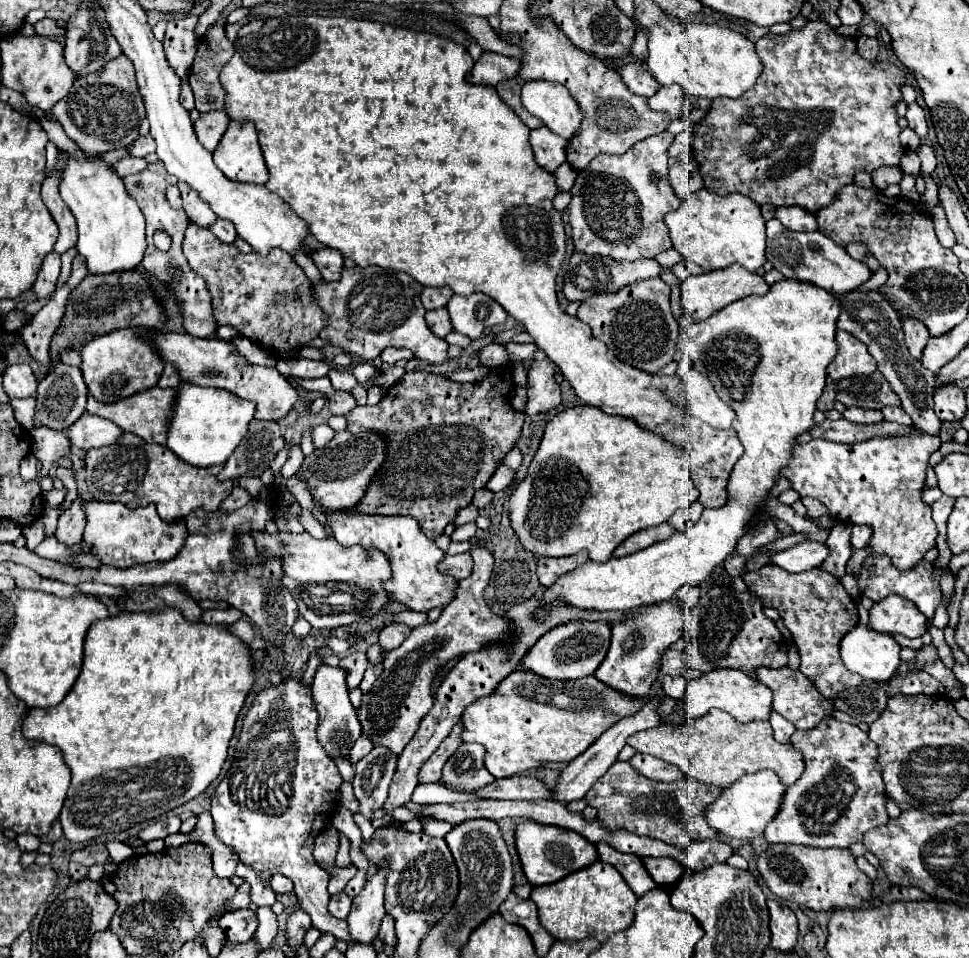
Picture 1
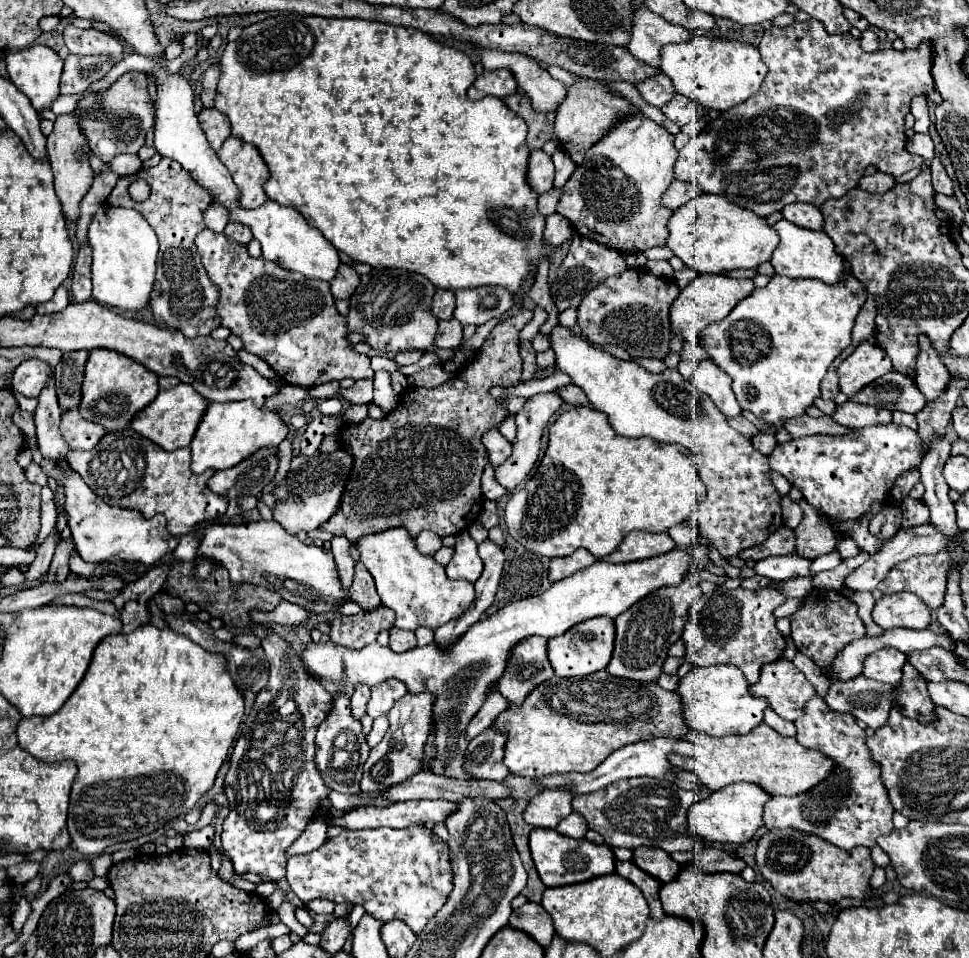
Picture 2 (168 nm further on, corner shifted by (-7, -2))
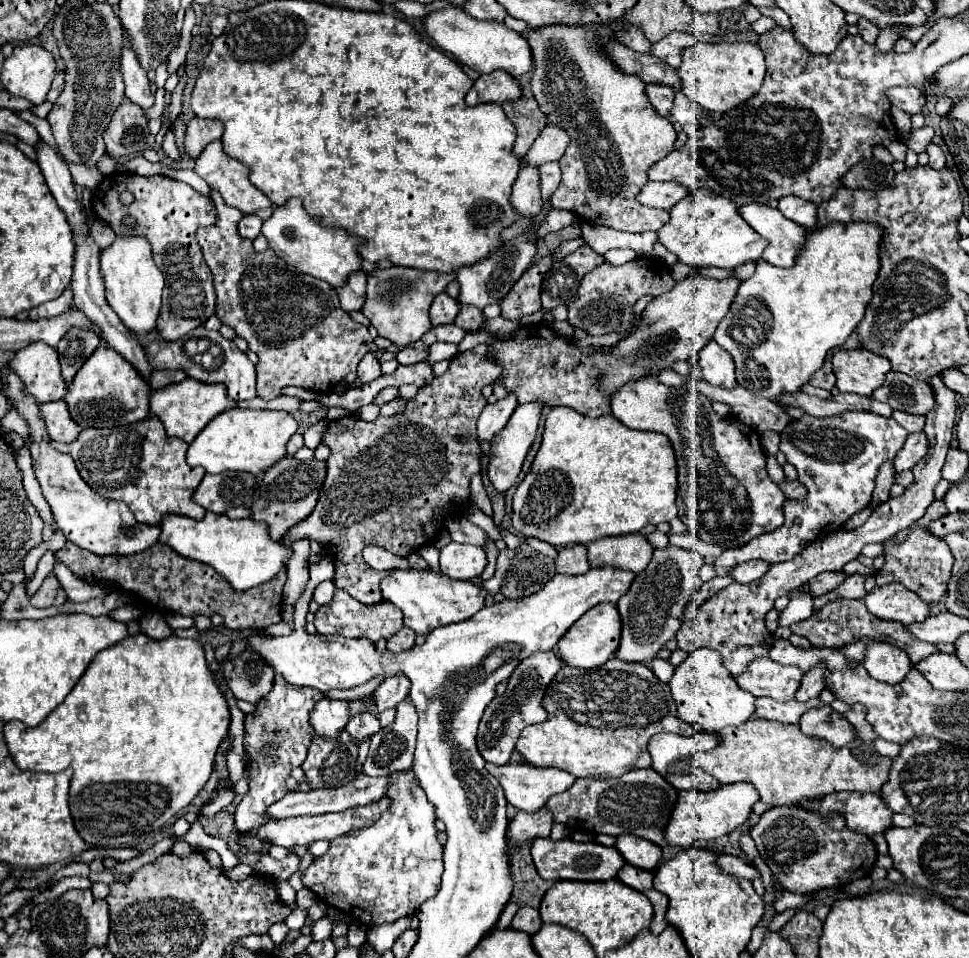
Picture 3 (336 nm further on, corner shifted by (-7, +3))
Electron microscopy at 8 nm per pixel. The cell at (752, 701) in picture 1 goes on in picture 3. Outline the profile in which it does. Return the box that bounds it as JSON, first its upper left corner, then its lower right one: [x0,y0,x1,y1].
[668,647,756,731]

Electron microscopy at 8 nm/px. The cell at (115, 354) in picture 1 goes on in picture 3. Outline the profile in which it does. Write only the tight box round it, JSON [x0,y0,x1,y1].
[64,345,150,427]

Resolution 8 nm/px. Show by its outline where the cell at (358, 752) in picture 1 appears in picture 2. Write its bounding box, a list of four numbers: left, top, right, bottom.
[366,716,388,748]

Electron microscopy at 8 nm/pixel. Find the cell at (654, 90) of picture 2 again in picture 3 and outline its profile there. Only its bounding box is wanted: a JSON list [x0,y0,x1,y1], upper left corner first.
[646,85,674,117]

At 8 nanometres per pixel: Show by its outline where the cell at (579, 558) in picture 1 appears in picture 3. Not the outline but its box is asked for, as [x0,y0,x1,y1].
[556,545,590,575]

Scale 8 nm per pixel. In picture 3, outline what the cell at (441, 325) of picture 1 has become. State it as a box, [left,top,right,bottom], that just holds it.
[422,323,466,345]

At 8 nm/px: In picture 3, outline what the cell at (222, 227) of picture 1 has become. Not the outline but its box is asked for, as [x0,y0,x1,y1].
[238,215,264,241]

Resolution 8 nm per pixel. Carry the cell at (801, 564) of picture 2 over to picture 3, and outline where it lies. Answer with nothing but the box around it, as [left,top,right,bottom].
[730,561,768,583]

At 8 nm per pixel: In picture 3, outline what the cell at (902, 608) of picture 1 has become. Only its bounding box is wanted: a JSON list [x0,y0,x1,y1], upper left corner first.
[864,583,930,625]

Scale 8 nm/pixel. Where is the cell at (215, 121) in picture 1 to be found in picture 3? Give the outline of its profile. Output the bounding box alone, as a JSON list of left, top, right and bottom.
[184,119,222,159]

